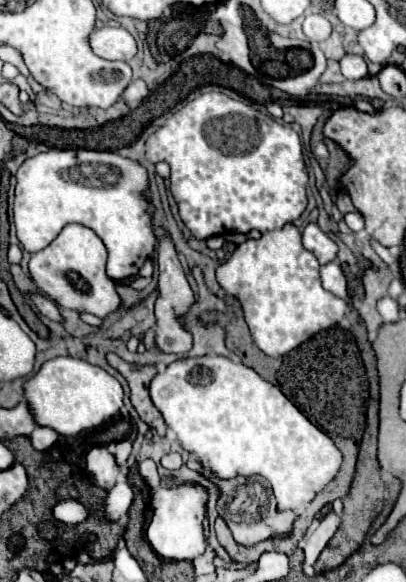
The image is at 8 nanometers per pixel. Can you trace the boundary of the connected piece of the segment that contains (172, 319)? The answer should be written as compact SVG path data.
M164 235L158 239L158 267L160 267L160 279L158 279L158 301L156 301L156 345L166 353L188 353L192 349L192 335L182 325L182 315L190 309L194 303L194 291L188 285L188 279L184 275L184 269L178 259L176 245L172 237Z

